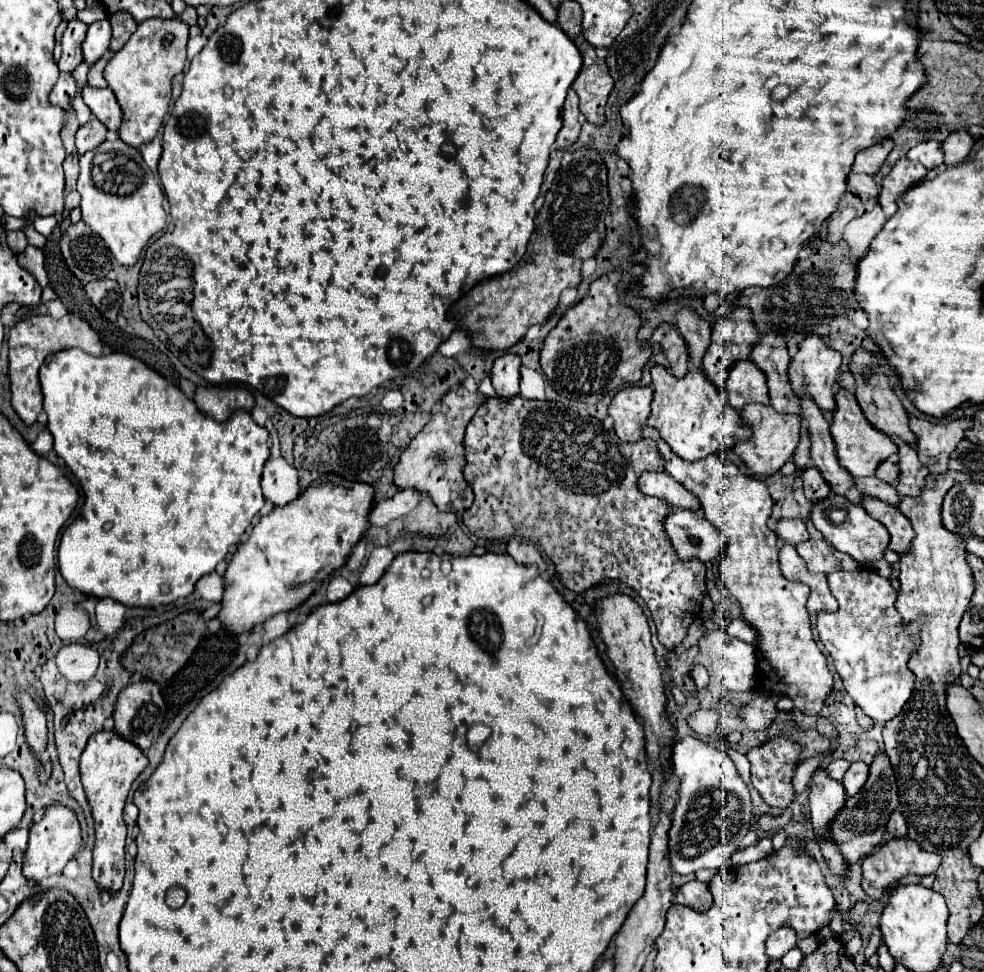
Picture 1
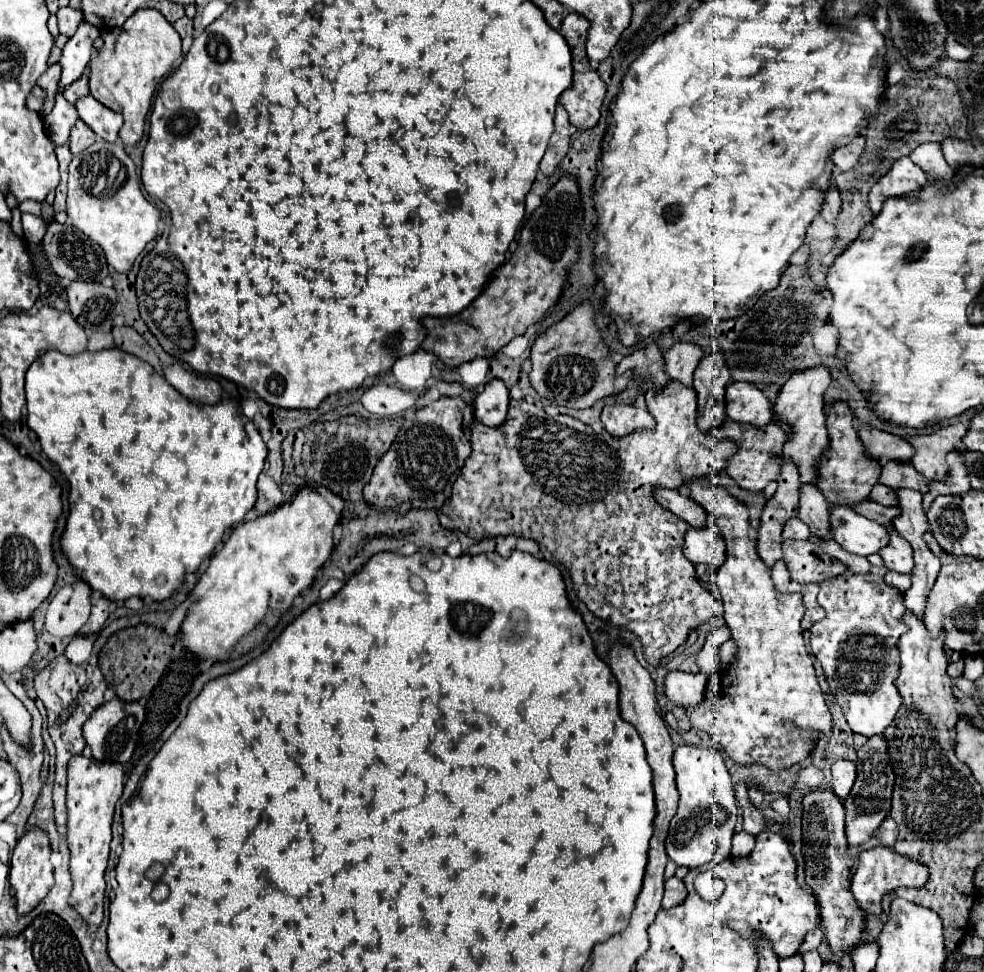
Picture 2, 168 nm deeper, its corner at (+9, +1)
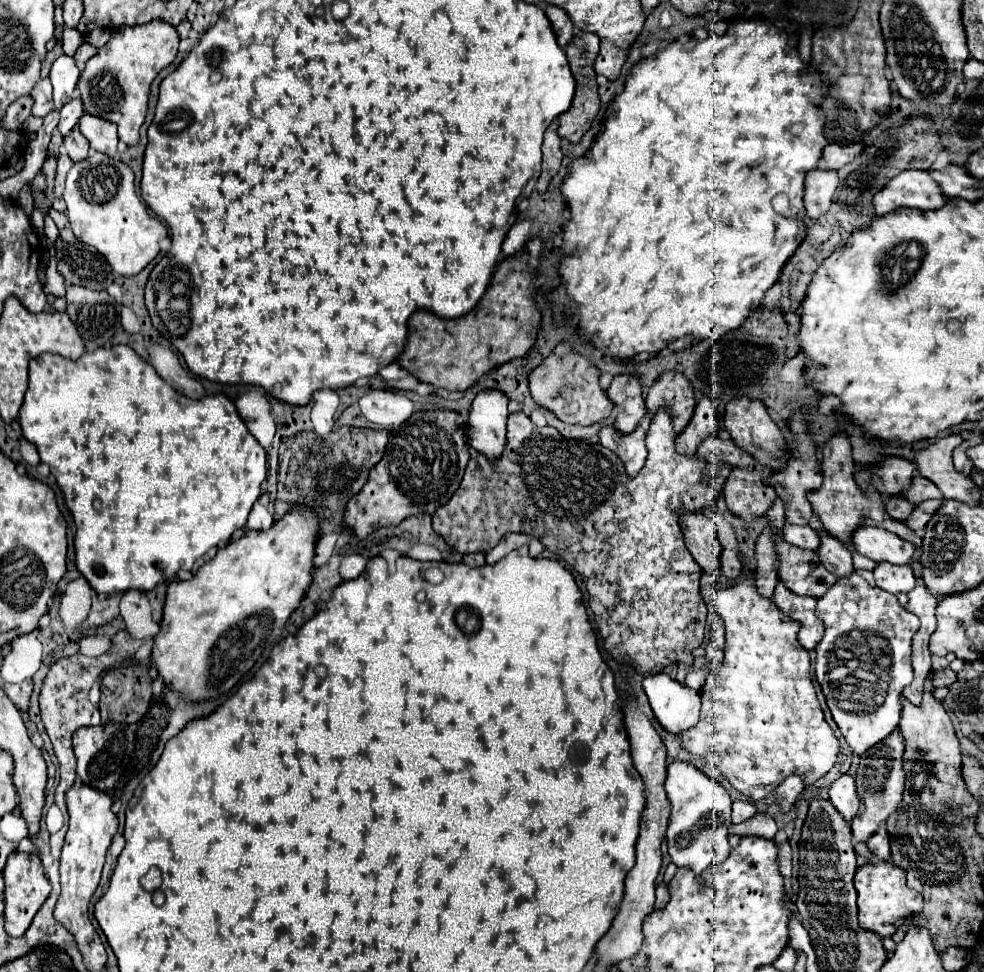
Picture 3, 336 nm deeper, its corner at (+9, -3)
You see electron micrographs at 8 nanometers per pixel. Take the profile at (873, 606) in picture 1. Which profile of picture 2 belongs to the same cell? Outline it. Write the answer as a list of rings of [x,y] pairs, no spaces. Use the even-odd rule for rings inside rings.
[[[844,571],[842,575],[836,575],[828,581],[820,583],[818,603],[826,611],[826,617],[812,625],[812,651],[816,659],[820,661],[826,681],[830,685],[830,691],[836,695],[838,705],[844,711],[844,717],[852,729],[852,733],[860,733],[864,737],[872,737],[878,733],[884,733],[884,729],[894,721],[898,709],[902,707],[902,695],[898,693],[894,679],[900,673],[900,661],[898,661],[898,637],[900,633],[906,633],[906,625],[902,621],[906,607],[902,593],[896,587],[890,587],[884,583],[882,577],[872,573],[852,573]],[[864,637],[874,637],[874,647],[884,647],[884,663],[882,665],[864,665]]]

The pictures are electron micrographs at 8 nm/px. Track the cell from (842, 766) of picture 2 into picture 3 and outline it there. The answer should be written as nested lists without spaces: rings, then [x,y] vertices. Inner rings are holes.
[[[840,775],[836,781],[832,781],[830,789],[828,789],[830,801],[832,805],[838,809],[838,813],[850,821],[854,817],[854,813],[858,813],[858,805],[860,799],[856,795],[856,787],[854,787],[854,777],[852,775]]]

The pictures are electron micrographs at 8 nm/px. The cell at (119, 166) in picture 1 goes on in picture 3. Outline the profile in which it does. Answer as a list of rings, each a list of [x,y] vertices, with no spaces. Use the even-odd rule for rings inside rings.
[[[92,151],[84,161],[74,163],[74,167],[68,171],[64,201],[68,203],[68,219],[74,235],[98,249],[114,273],[124,277],[136,275],[160,253],[158,241],[166,237],[166,227],[162,221],[148,215],[134,189],[134,173],[126,163],[100,151]],[[80,179],[102,179],[104,197],[100,201],[98,197],[88,199]]]

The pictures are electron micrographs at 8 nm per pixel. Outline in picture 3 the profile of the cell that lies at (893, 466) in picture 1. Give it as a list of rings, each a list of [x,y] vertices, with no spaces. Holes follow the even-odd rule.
[[[914,475],[912,477],[912,485],[906,493],[902,493],[912,505],[918,505],[922,501],[928,501],[928,499],[942,499],[942,493],[938,491],[938,487],[932,485],[932,481],[920,477],[920,475]]]

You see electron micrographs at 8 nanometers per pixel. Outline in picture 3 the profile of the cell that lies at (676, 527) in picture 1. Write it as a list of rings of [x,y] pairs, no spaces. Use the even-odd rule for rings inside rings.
[[[722,549],[722,553],[720,553],[720,573],[730,577],[730,579],[736,579],[742,573],[742,563],[740,563],[738,551]]]

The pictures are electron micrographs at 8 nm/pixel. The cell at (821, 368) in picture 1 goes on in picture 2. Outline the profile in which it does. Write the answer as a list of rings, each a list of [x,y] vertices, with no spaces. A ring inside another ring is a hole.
[[[826,367],[806,369],[794,373],[780,391],[778,401],[774,403],[774,421],[788,425],[788,441],[782,447],[780,457],[784,461],[792,461],[798,467],[800,483],[812,483],[818,475],[818,465],[822,455],[826,453],[828,431],[826,431],[826,415],[824,415],[824,391],[830,385],[830,371]]]

